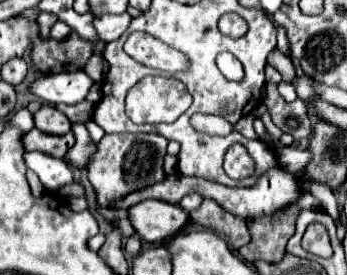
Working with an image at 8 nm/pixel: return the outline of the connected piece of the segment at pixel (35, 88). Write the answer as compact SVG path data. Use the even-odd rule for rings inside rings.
M61 72L61 74L41 74L33 84L29 84L29 92L43 100L45 104L77 104L83 102L93 80L83 72Z

